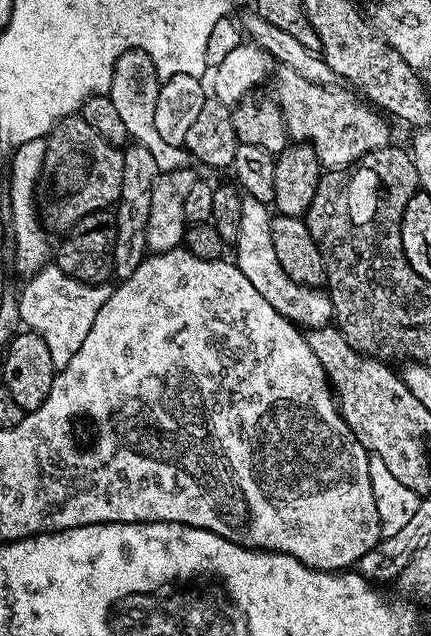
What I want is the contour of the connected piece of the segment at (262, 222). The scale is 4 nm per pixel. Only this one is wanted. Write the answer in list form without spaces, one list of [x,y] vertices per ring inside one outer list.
[[[242,195],[240,233],[236,244],[238,267],[244,273],[244,277],[248,277],[248,281],[252,281],[252,285],[256,285],[260,297],[264,297],[264,301],[268,301],[268,305],[272,305],[272,309],[276,309],[276,313],[280,313],[302,329],[325,327],[334,318],[329,294],[316,287],[304,287],[297,284],[296,281],[290,280],[289,275],[281,269],[272,247],[272,235],[269,232],[271,216],[267,204],[256,201],[251,195]]]

